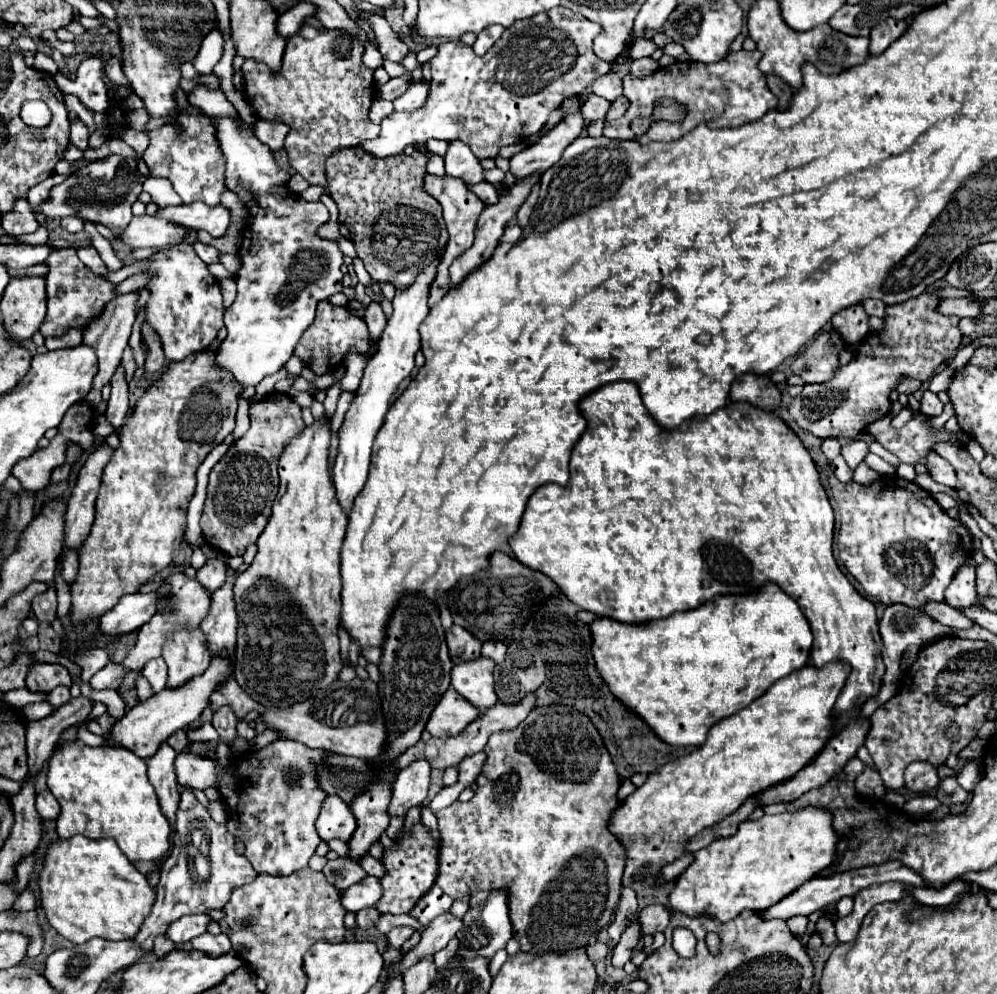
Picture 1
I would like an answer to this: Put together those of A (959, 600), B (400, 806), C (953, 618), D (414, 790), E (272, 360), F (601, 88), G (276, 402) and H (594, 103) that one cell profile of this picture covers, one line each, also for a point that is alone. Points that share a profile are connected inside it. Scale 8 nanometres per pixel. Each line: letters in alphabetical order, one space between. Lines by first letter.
A
B D
C
E
F
G
H

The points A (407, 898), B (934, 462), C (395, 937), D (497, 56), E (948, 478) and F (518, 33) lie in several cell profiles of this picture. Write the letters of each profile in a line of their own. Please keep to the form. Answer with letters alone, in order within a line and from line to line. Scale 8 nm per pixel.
A
B E
C
D F

